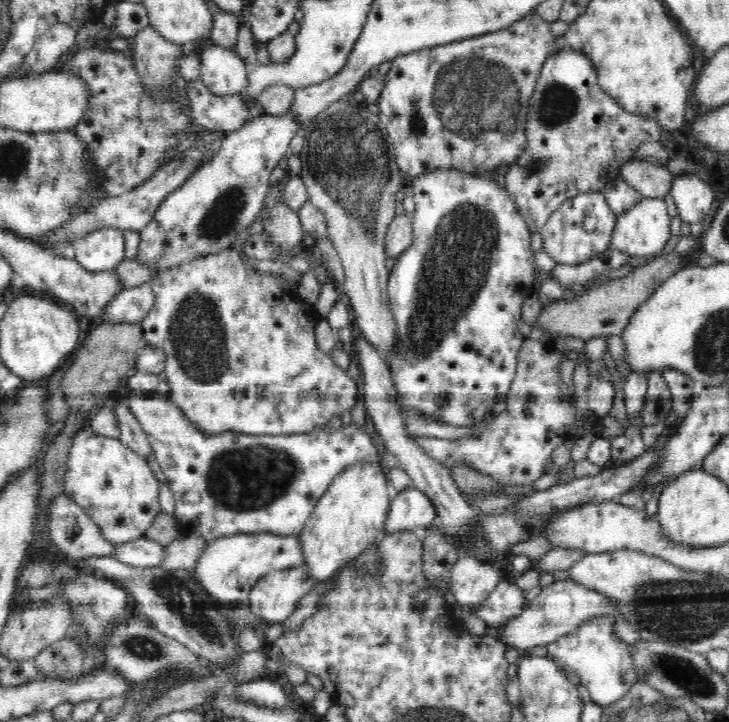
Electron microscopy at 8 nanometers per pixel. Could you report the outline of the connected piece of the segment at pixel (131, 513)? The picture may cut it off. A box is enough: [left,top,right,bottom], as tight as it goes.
[63,426,161,546]

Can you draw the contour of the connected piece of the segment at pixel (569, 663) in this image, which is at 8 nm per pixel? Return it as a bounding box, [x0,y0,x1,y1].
[546,616,644,706]

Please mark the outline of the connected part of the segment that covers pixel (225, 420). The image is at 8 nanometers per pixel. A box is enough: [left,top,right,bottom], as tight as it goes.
[142,248,361,436]

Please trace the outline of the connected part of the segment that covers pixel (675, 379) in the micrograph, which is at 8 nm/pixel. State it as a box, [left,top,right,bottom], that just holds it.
[662,368,696,421]

